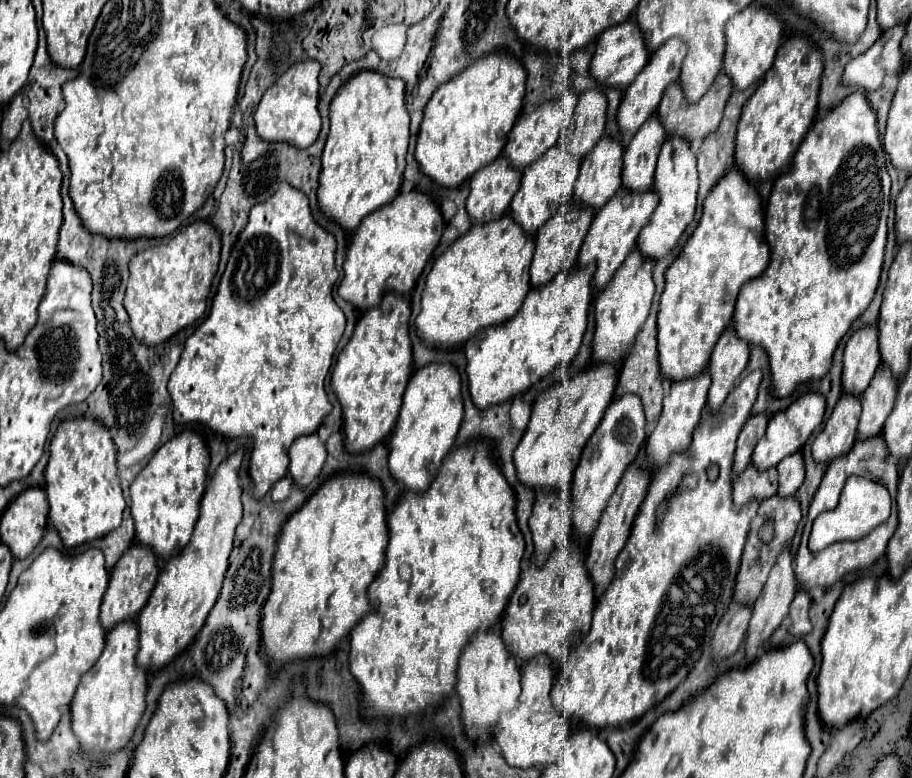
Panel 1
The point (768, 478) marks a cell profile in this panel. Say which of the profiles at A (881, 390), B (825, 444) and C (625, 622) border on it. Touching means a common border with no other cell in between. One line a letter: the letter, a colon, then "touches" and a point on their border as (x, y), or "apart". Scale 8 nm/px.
A: apart
B: apart
C: touches (732, 500)

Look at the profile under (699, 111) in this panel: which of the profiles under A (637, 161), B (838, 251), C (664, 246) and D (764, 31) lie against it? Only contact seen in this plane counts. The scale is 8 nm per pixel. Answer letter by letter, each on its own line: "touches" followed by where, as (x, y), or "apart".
A: touches (661, 124)
B: apart
C: touches (681, 137)
D: touches (729, 78)

